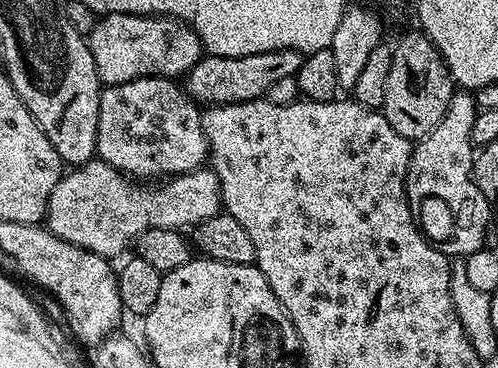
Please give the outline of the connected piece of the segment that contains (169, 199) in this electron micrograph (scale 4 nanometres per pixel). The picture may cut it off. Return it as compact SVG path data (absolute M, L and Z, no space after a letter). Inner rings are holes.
M94 158L62 175L49 199L47 227L83 250L114 258L128 240L136 241L149 228L192 229L221 211L217 175L208 167L148 184L134 182L100 158Z

